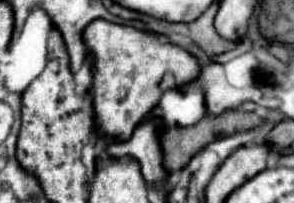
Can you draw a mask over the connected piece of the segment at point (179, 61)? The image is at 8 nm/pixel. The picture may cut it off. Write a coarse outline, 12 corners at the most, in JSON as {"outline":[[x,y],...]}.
{"outline":[[104,19],[94,59],[96,125],[130,139],[200,61],[158,35]]}

